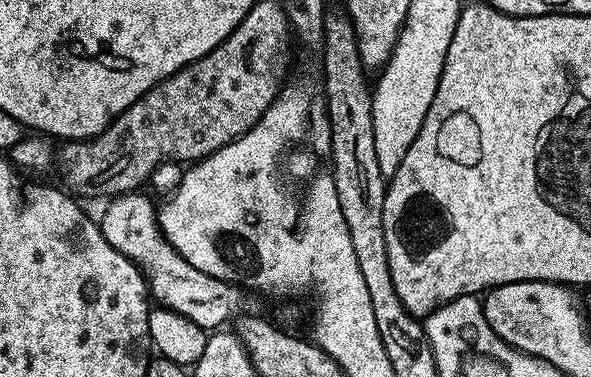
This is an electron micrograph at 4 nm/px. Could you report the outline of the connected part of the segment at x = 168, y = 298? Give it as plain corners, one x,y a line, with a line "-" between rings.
127,193
111,198
100,216
100,226
108,245
137,265
158,307
180,313
180,317
188,317
188,321
196,321
196,325
207,329
218,329
229,324
243,310
243,288
237,283
200,273
196,265
188,265
188,261
184,261
184,257
180,257
180,253
166,239
158,223
156,207
142,193

